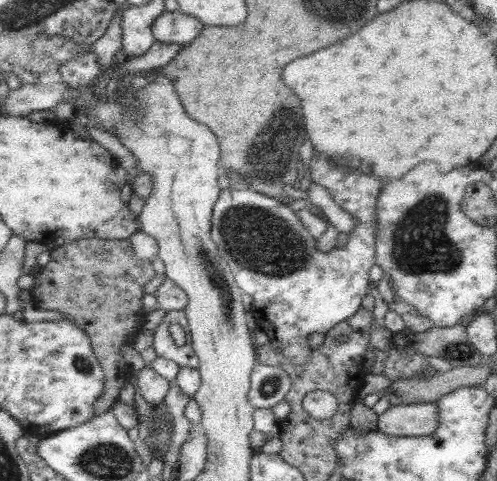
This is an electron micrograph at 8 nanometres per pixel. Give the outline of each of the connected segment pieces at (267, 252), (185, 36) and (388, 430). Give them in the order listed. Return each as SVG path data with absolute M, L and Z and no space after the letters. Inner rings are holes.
M315 151L310 160L310 174L314 182L327 188L340 208L348 211L357 220L354 230L348 234L349 239L344 248L334 247L329 251L320 252L318 240L314 240L310 232L303 227L298 215L282 203L283 197L275 199L274 196L266 196L251 189L222 189L212 216L213 240L220 249L220 255L237 277L242 292L252 296L251 313L256 318L258 328L268 335L269 342L276 345L282 355L290 359L290 363L296 367L308 363L308 337L314 333L326 334L339 322L350 318L362 307L362 298L366 296L368 287L375 285L368 277L368 272L375 264L376 201L384 186L378 178L349 172L343 166L330 162L325 154Z
M180 9L168 12L154 23L153 29L157 40L162 42L188 45L195 43L202 30L201 20L198 17L182 12Z
M436 403L396 405L379 416L377 431L392 436L426 436L438 428L439 422Z

